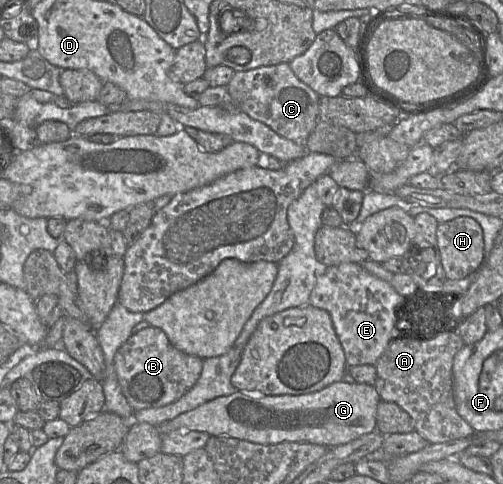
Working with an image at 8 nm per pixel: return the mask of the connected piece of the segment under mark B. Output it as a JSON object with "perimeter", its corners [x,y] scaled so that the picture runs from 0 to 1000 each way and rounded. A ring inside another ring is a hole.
{"perimeter":[[[302,671],[264,688],[231,725],[227,756],[241,806],[264,849],[312,843],[358,824],[394,785],[404,756],[404,742],[376,733],[352,721],[328,686]]]}

